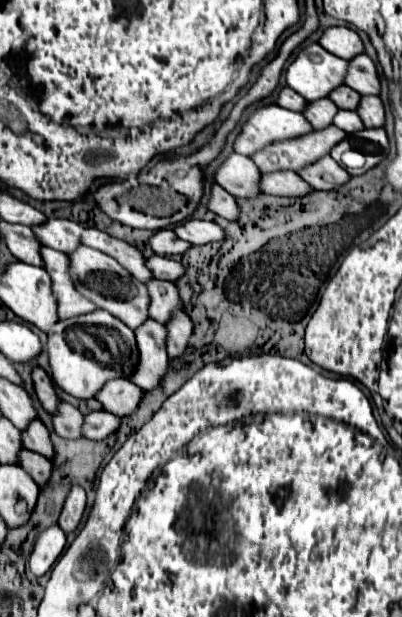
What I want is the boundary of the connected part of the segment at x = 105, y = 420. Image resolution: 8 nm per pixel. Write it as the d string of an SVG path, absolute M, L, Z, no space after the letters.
M100 410L100 412L86 414L82 430L84 430L84 436L90 440L104 440L110 434L116 434L120 424L122 424L122 418L106 412L106 410Z

